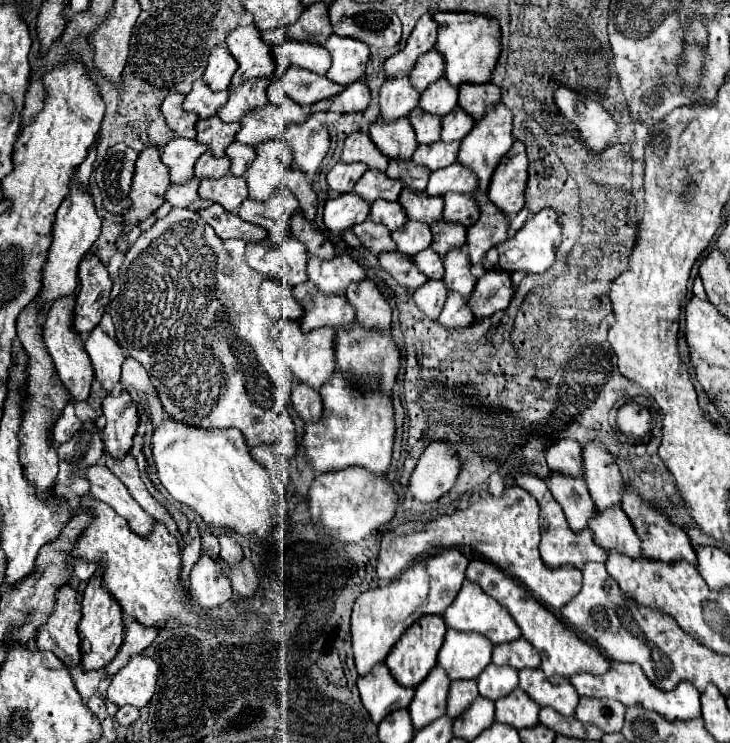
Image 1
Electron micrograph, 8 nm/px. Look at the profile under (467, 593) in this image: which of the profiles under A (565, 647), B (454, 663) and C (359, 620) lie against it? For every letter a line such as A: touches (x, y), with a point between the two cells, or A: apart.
A: touches (498, 604)
B: touches (473, 633)
C: touches (454, 598)

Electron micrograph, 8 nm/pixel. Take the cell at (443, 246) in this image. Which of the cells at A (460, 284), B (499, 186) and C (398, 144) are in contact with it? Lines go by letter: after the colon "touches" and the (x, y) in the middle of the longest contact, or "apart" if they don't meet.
A: touches (452, 249)
B: apart
C: apart

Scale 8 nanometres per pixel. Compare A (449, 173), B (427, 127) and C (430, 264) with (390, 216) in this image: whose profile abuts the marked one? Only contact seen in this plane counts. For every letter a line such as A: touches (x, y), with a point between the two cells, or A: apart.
A: apart
B: apart
C: apart

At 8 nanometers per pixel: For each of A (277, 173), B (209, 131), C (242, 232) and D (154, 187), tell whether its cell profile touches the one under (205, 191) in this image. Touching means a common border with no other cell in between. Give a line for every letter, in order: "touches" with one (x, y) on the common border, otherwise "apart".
A: touches (246, 186)
B: apart
C: touches (224, 208)
D: apart

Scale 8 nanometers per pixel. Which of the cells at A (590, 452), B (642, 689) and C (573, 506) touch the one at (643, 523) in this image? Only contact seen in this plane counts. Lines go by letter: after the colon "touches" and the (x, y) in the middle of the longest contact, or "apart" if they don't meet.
A: touches (621, 496)
B: apart
C: apart

